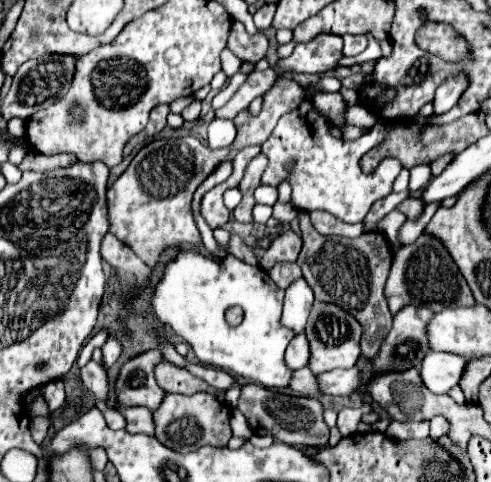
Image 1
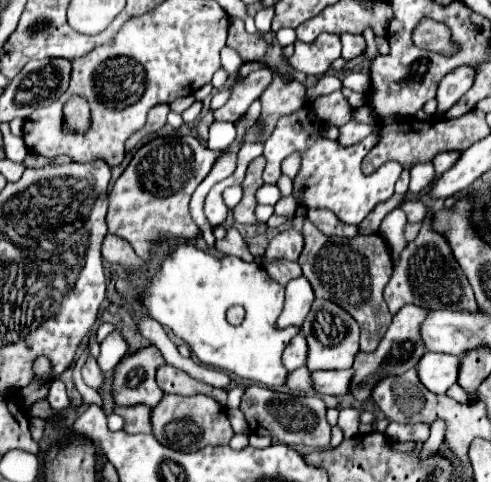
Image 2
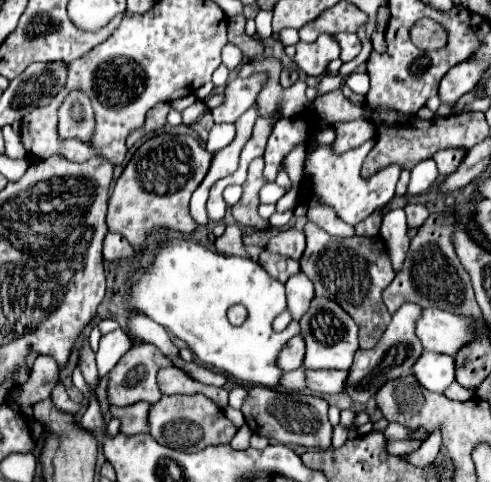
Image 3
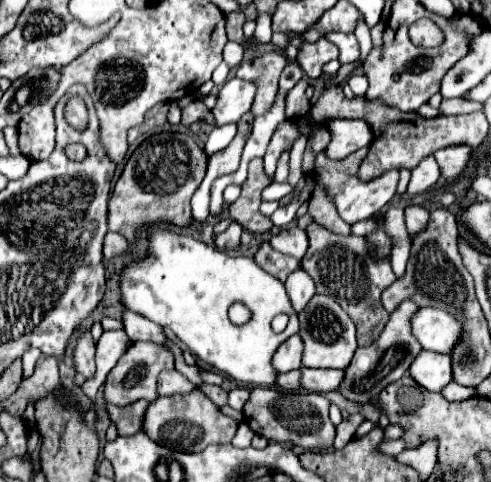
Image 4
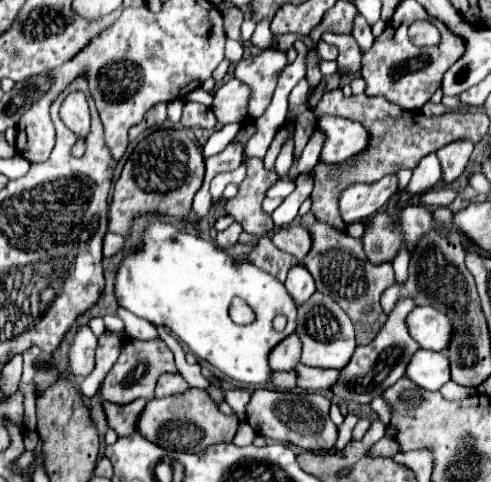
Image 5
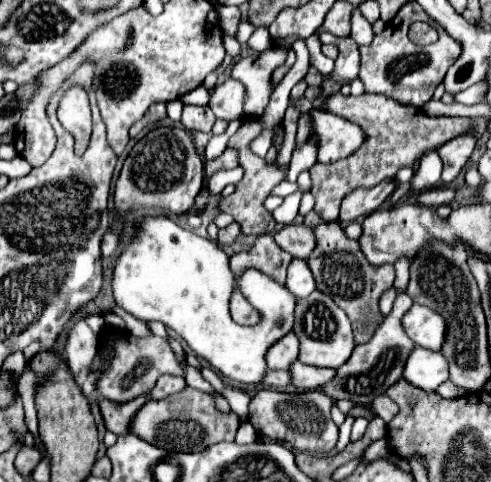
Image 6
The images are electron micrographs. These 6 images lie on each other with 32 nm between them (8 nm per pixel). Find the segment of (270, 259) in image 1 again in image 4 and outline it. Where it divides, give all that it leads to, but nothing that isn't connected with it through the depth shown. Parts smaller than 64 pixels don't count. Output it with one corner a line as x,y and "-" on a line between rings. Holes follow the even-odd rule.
290,226
290,228
282,228
278,234
274,234
270,238
270,244
278,252
286,252
286,254
302,260
302,256
308,250
308,236
306,236
306,230
302,230
298,226

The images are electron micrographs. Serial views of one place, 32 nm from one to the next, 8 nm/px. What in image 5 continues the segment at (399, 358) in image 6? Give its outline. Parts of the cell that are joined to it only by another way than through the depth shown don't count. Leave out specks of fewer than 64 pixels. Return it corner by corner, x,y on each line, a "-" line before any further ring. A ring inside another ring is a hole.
400,252
400,256
396,256
396,260
392,262
394,272
396,272
396,284
406,282
406,278
408,278
408,262
410,262
408,252
-
400,298
394,306
394,310
388,314
388,320
376,334
376,338
366,346
356,346
352,360
340,370
340,378
330,388
330,392
338,398
344,398
348,402
356,404
370,404
376,396
380,396
386,388
390,388
396,380
404,376
404,368
408,366
408,360
416,348
420,348
404,328
404,316
414,308
414,302
410,298

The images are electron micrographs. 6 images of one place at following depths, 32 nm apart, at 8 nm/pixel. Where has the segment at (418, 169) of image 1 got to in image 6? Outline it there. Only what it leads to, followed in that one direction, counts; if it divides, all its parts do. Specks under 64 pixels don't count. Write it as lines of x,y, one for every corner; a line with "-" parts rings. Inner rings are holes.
432,150
420,162
420,170
412,180
414,190
426,190
426,188
436,186
440,182
440,174
442,174
442,160
438,152

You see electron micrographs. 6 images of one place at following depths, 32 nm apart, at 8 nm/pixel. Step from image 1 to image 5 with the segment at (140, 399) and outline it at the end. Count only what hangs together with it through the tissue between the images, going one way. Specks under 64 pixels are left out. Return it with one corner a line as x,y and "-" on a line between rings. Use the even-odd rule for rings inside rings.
124,338
116,364
112,366
112,370
106,374
106,378
100,384
100,396
114,404
128,404
128,402
136,400
138,396
152,400
156,380
164,370
178,370
174,364
174,356
164,340
160,340
160,338
154,338
154,340

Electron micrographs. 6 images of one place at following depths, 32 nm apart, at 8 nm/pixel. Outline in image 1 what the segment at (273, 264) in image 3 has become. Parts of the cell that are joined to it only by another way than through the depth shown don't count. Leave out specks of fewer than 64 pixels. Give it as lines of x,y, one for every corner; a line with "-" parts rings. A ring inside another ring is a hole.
278,262
268,270
268,276
280,286
280,288
288,288
288,284
292,280
298,280
302,276
300,266
296,262

